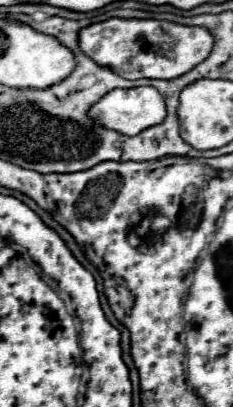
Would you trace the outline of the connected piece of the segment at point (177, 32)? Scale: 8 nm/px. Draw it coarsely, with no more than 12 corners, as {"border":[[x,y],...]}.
{"border":[[110,18],[83,53],[125,79],[175,79],[215,45],[205,27]]}

